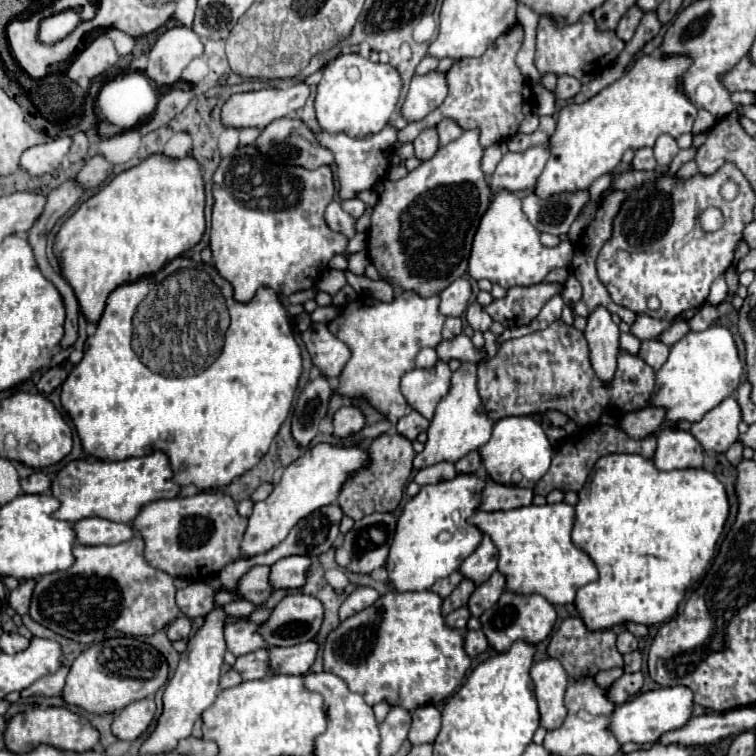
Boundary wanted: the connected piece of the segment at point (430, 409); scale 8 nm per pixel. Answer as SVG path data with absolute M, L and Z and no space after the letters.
M415 368L403 374L401 394L413 410L417 410L427 420L433 418L437 402L449 392L449 384L441 382L435 368Z

